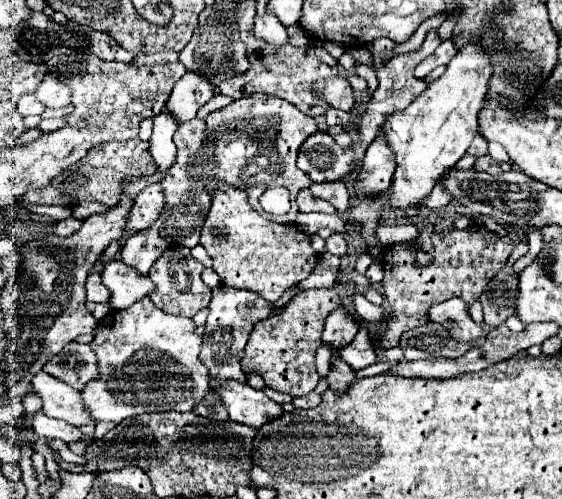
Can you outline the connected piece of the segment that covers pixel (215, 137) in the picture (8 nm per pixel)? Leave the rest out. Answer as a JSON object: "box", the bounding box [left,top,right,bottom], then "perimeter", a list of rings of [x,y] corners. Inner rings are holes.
{"box":[121,94,317,274],"perimeter":[[[255,94],[255,98],[241,98],[241,100],[235,100],[233,104],[229,104],[229,106],[225,106],[225,108],[221,108],[221,110],[215,110],[215,112],[211,112],[207,118],[203,118],[203,120],[191,120],[191,122],[185,122],[183,126],[179,126],[177,128],[177,132],[175,132],[175,136],[173,136],[173,142],[175,142],[175,146],[177,146],[177,160],[175,160],[175,164],[171,166],[171,170],[167,172],[167,176],[159,182],[161,184],[161,188],[163,188],[163,194],[165,194],[165,208],[161,210],[161,214],[159,214],[159,218],[149,226],[149,228],[145,228],[145,230],[139,230],[139,232],[133,232],[127,240],[125,240],[125,244],[123,244],[123,248],[121,248],[121,262],[123,264],[127,264],[127,266],[135,266],[135,270],[139,270],[141,274],[147,274],[149,270],[151,270],[151,266],[153,266],[153,262],[167,250],[167,248],[171,248],[171,246],[187,246],[187,248],[195,248],[197,244],[199,244],[199,236],[201,236],[201,226],[203,226],[203,222],[205,222],[205,218],[207,218],[207,212],[209,212],[209,208],[211,208],[211,198],[213,198],[213,194],[215,194],[215,190],[217,190],[217,186],[219,186],[219,182],[227,182],[229,186],[233,186],[233,188],[239,188],[239,190],[243,190],[243,192],[247,192],[247,198],[249,198],[249,204],[263,216],[263,218],[267,218],[265,216],[265,212],[263,212],[263,208],[261,208],[261,204],[259,204],[259,198],[261,198],[261,194],[267,190],[267,188],[273,188],[273,186],[283,186],[283,188],[287,188],[289,192],[291,192],[291,212],[289,212],[289,216],[287,216],[287,220],[277,220],[279,224],[295,224],[295,216],[297,216],[297,212],[299,212],[299,208],[297,208],[297,204],[295,204],[295,196],[297,196],[297,192],[301,190],[301,188],[305,188],[305,186],[309,186],[309,182],[307,182],[307,174],[303,174],[299,168],[297,168],[297,154],[299,154],[299,148],[301,148],[301,144],[311,136],[311,134],[315,134],[317,132],[317,124],[315,124],[315,120],[313,118],[309,118],[309,116],[305,116],[303,112],[299,112],[299,110],[295,110],[295,106],[291,106],[289,102],[283,102],[283,100],[279,100],[279,98],[271,98],[269,94]],[[215,124],[223,124],[223,128],[219,128],[219,130],[213,130],[213,126]]]}

